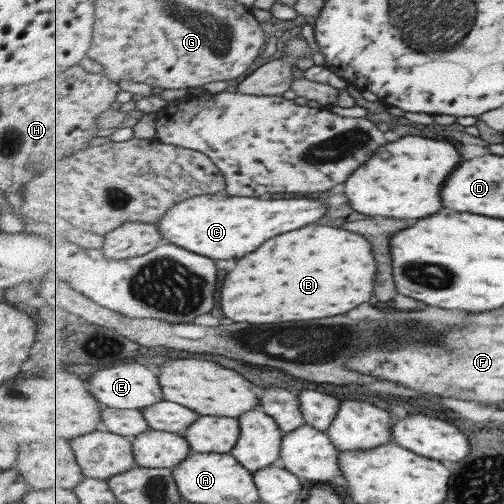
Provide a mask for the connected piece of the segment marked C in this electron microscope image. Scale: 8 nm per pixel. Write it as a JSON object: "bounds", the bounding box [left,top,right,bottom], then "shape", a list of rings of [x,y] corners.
{"bounds":[159,192,327,260],"shape":[[[224,192],[214,195],[193,196],[175,203],[173,208],[159,221],[163,238],[173,244],[181,244],[181,248],[189,248],[191,252],[229,260],[241,258],[253,250],[257,250],[263,242],[283,232],[291,232],[321,220],[327,212],[325,203],[312,198],[255,198],[231,196]]]}

